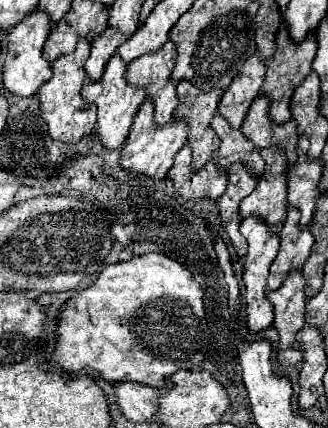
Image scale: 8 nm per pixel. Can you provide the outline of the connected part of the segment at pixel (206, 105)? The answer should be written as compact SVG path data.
M179 82L177 84L177 98L179 106L175 110L175 118L183 120L189 126L187 144L193 150L191 170L201 170L215 154L217 150L217 134L209 130L209 122L219 106L223 90L213 92L201 92L191 82Z

